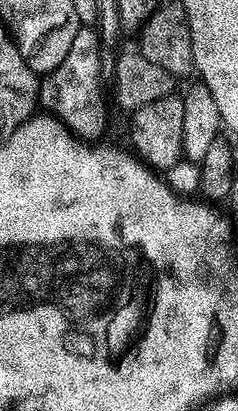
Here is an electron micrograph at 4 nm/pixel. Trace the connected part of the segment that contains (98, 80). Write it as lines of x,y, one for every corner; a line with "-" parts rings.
81,26
66,58
59,67
45,74
37,93
39,106
52,117
63,122
72,135
82,141
98,141
106,129
108,111
102,93
102,55
99,32
91,26

